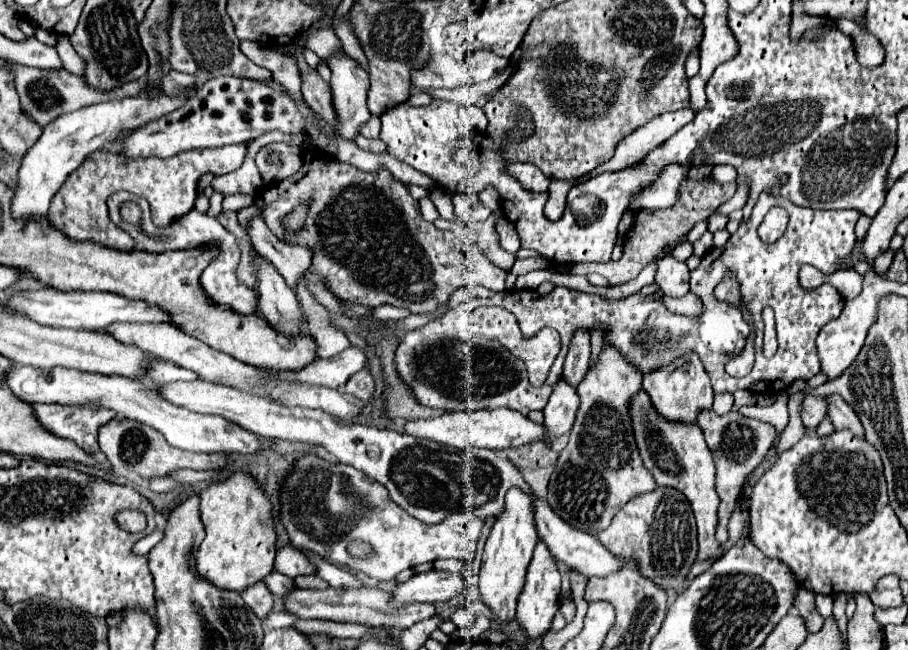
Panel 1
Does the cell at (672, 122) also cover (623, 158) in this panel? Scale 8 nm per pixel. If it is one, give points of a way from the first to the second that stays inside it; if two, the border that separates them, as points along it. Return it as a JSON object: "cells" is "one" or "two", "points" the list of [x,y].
{"cells":"one","points":[[646,135]]}

